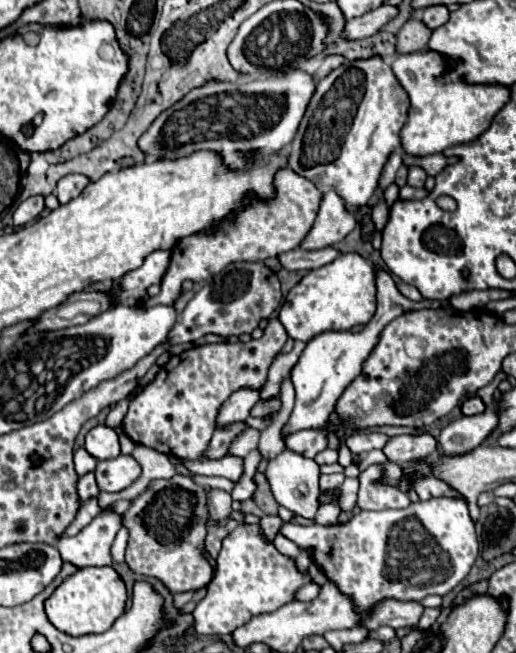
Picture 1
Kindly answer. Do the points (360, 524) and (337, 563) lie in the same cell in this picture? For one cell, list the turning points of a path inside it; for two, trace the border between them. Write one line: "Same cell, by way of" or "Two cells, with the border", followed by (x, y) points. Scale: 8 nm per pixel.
Same cell, by way of (342, 543)

